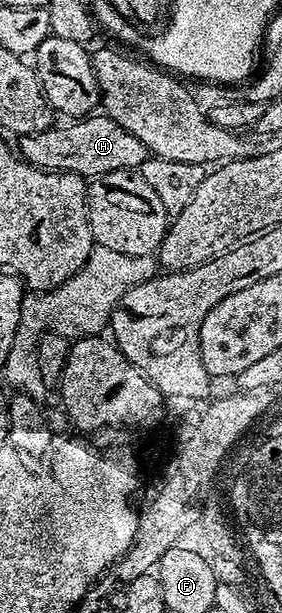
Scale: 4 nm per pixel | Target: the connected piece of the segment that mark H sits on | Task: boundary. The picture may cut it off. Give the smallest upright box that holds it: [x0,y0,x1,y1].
[19,114,151,178]

